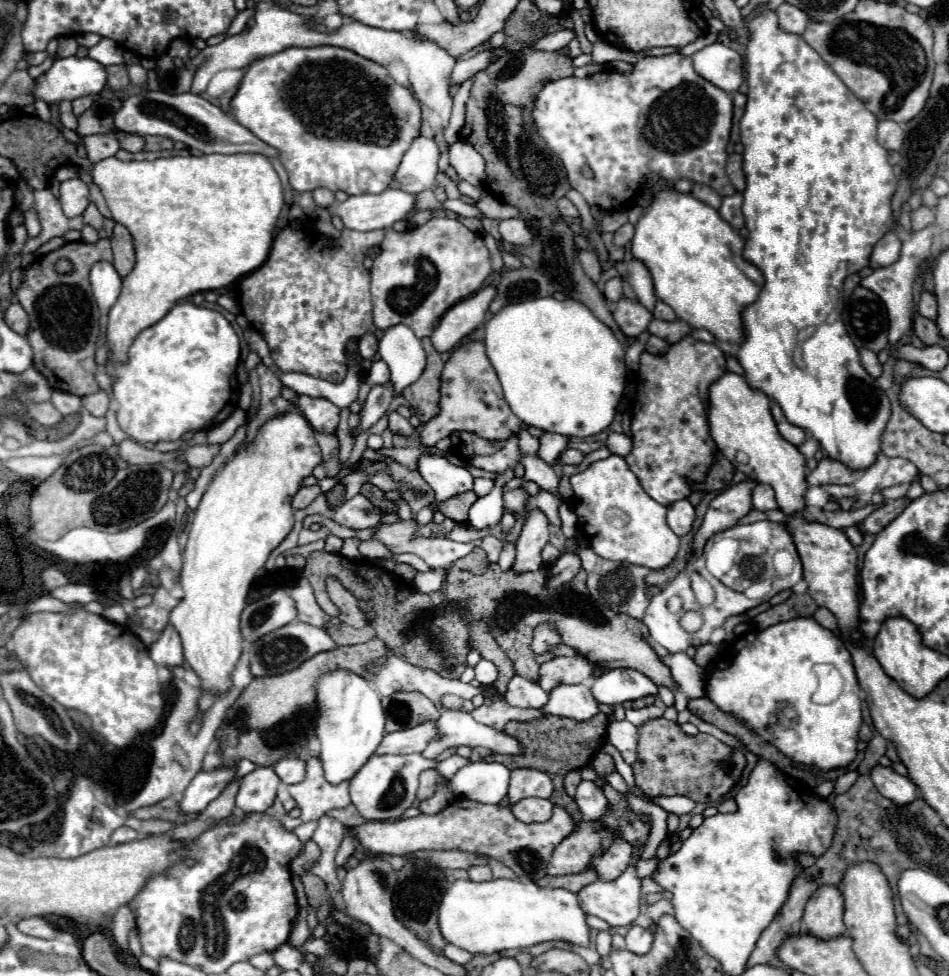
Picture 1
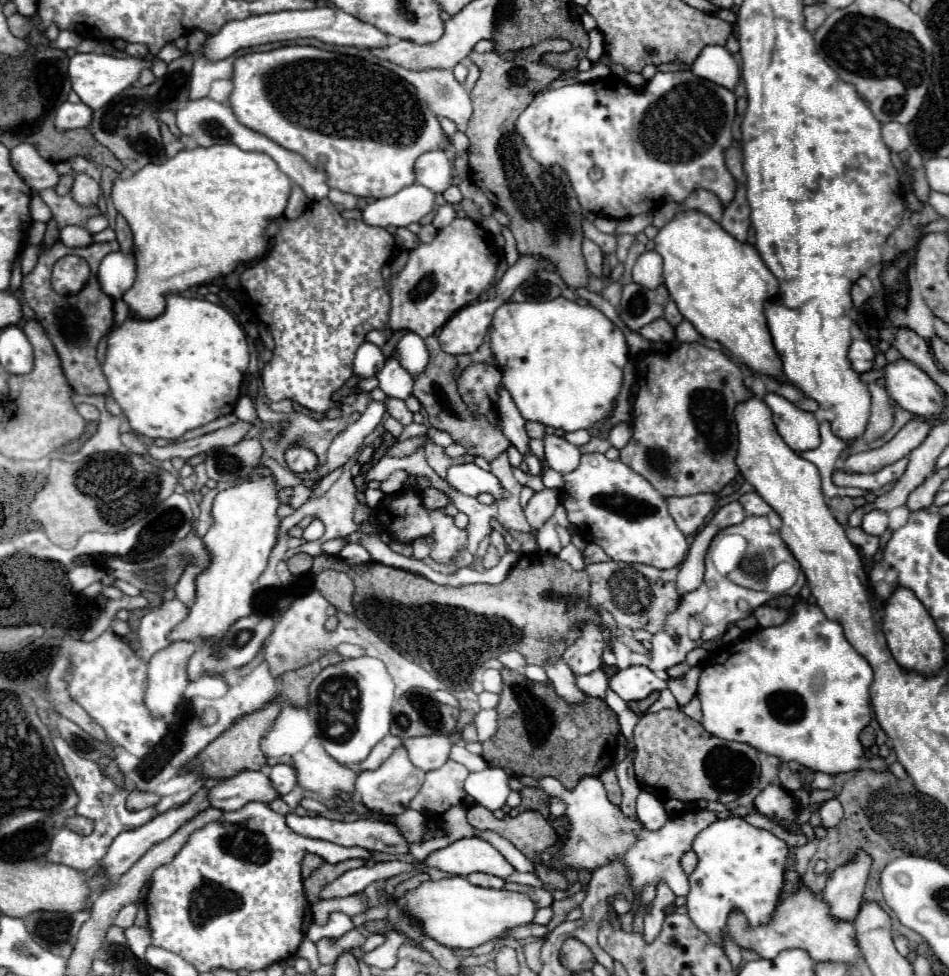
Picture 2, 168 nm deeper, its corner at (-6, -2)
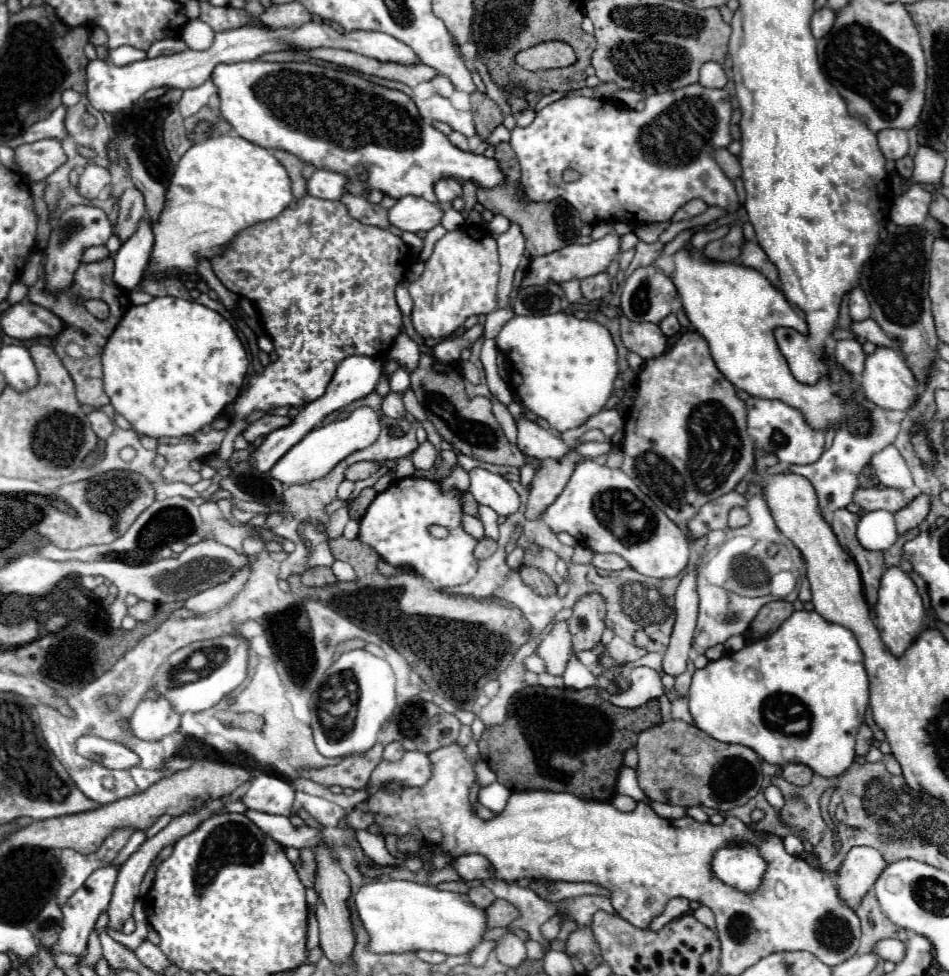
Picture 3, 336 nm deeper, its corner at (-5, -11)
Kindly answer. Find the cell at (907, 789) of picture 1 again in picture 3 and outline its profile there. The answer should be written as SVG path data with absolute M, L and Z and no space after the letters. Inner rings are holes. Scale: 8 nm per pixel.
M815 610L793 612L771 636L747 644L739 652L723 654L719 660L695 670L689 690L689 710L699 730L719 742L747 746L775 766L805 764L823 778L841 776L853 764L855 736L865 722L867 704L869 678L863 666L863 652L853 632L841 624L827 622ZM799 718L809 720L809 728L803 734L781 732L787 720Z

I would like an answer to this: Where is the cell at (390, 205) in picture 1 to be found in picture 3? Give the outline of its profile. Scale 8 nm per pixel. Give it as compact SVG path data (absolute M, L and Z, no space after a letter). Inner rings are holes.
M403 196L393 208L389 208L391 226L407 232L427 232L441 222L443 210L439 204L431 204L417 196Z

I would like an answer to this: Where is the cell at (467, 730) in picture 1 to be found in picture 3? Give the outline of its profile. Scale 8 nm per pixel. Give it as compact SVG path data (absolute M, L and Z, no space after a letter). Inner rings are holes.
M405 752L399 762L381 762L369 784L371 786L381 786L387 780L397 780L403 782L405 786L421 786L429 780L431 776L431 764L429 764L429 754L425 752Z

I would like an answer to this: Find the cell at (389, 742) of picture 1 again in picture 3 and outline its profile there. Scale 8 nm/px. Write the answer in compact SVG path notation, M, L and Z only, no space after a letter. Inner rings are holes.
M375 744L363 756L349 756L349 758L343 758L337 766L309 770L309 772L297 772L297 774L311 778L323 786L339 784L341 788L363 790L369 784L369 776L373 774L373 768L377 768L377 764L381 760L383 760L383 746Z

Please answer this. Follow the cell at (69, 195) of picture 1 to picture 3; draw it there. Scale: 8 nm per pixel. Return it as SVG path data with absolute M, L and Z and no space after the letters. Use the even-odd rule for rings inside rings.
M91 164L91 166L87 166L87 168L81 172L77 190L79 190L79 194L81 194L83 198L95 200L95 198L101 194L101 190L109 186L109 182L111 182L109 170Z

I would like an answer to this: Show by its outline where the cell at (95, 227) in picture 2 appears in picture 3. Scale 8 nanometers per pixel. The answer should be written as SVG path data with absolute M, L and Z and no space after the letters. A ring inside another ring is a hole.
M73 206L73 208L69 208L59 218L59 224L51 232L51 238L49 238L49 244L45 250L45 276L43 276L45 288L51 292L69 288L71 280L73 280L73 272L77 270L77 266L81 262L83 248L101 246L107 242L107 238L111 234L113 234L111 222L107 220L107 214L101 208L95 208L95 206Z

